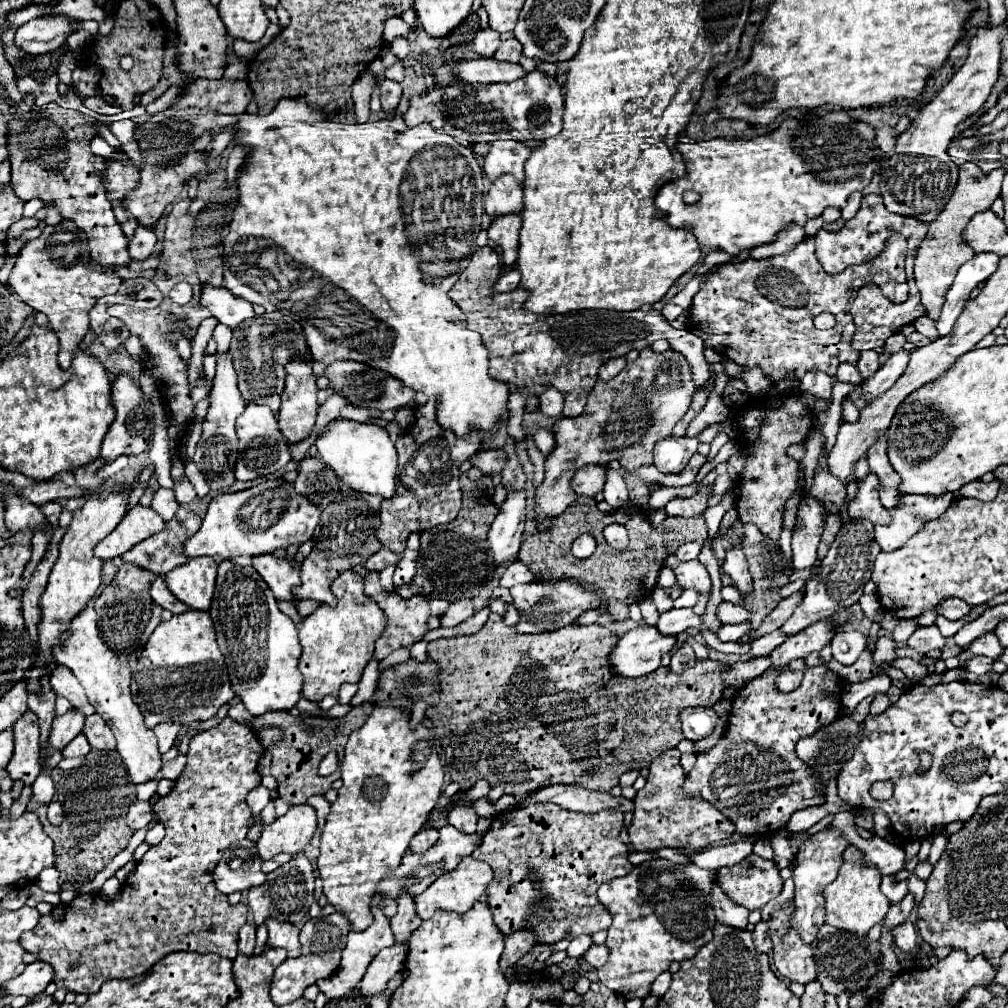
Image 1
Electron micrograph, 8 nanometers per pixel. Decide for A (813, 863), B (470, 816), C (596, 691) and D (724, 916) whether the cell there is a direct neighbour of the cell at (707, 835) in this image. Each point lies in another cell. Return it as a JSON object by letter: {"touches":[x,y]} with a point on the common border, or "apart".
{"A":"apart","B":"apart","C":{"touches":[661,753]},"D":"apart"}

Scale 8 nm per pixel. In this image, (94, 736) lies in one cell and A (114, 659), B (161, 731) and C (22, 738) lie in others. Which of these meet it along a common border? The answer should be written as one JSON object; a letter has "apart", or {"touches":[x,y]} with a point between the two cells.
{"A":{"touches":[109,728]},"B":"apart","C":"apart"}

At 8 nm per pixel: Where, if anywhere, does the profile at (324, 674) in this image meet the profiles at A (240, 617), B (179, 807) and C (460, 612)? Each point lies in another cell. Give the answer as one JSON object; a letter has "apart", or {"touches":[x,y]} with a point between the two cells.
{"A":{"touches":[299,660]},"B":"apart","C":"apart"}

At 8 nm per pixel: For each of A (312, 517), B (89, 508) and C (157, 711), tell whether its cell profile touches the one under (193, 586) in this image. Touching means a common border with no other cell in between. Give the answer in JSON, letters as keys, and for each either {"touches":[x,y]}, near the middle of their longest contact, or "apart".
{"A":{"touches":[204,556]},"B":"apart","C":{"touches":[198,610]}}

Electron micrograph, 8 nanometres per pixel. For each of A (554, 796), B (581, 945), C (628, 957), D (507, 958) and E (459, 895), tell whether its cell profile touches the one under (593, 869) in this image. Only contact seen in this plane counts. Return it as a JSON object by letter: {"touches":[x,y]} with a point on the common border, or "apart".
{"A":{"touches":[571,809]},"B":{"touches":[580,935]},"C":{"touches":[599,900]},"D":{"touches":[528,930]},"E":{"touches":[489,867]}}

